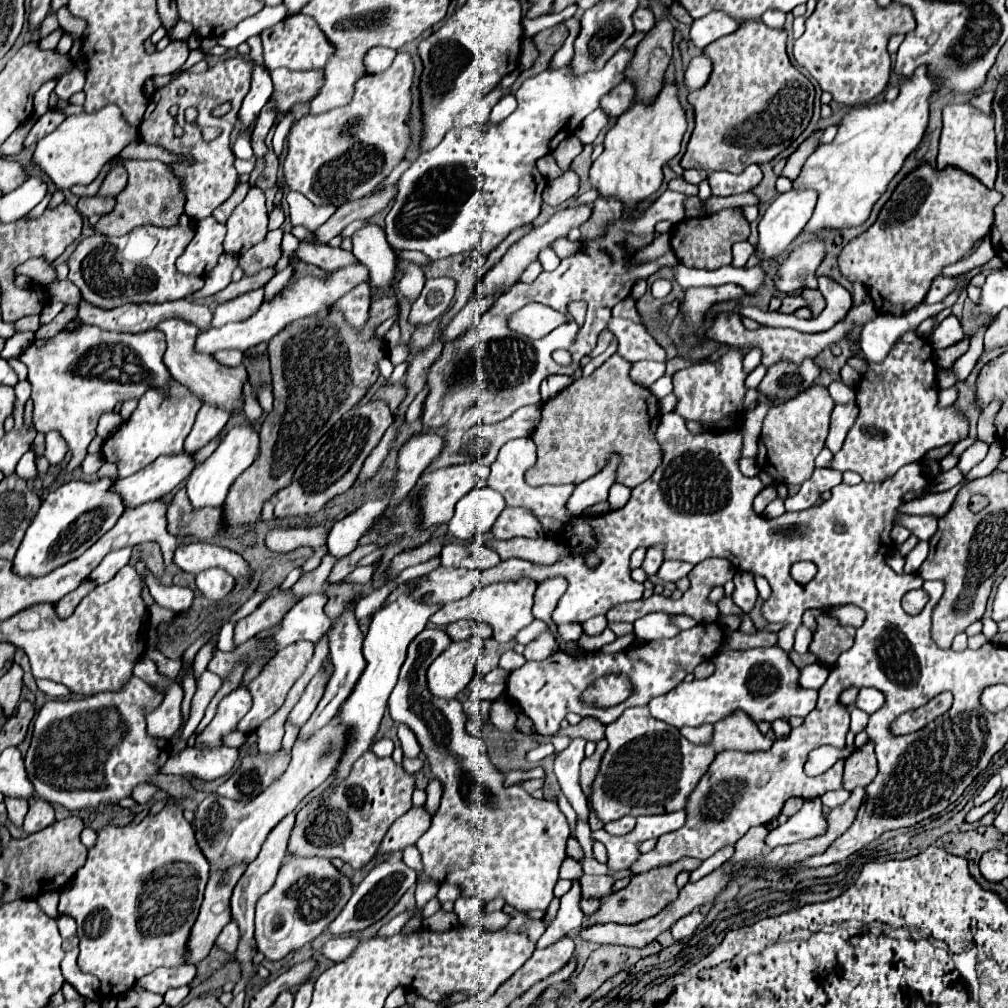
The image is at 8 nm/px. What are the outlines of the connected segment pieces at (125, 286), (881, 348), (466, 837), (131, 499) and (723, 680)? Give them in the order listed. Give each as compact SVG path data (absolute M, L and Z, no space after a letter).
M182 214L178 218L178 224L170 226L170 228L150 226L148 230L158 238L158 244L148 258L142 258L136 262L126 260L122 254L124 246L128 242L128 236L108 238L102 234L94 234L90 238L84 238L76 246L76 250L68 258L68 268L70 268L68 280L80 288L82 298L86 302L90 302L92 306L102 308L102 310L110 310L110 308L116 308L116 306L122 306L128 302L162 304L168 300L188 298L192 292L196 292L204 286L204 278L184 276L174 266L176 258L184 252L184 248L190 244L190 240L194 236L196 220Z
M997 257L993 258L989 261L988 264L983 265L979 269L974 269L973 271L969 272L968 276L965 276L958 282L955 290L951 294L936 304L920 304L918 308L914 308L910 312L898 317L891 314L878 314L876 316L876 320L872 320L872 322L864 324L864 328L862 328L862 334L860 334L860 348L862 348L864 356L866 356L870 362L876 362L876 364L880 364L880 362L882 362L882 360L888 356L888 352L894 348L896 340L898 340L902 334L906 334L906 332L910 332L910 330L916 330L916 326L919 326L920 322L924 322L928 316L935 316L938 314L938 312L944 310L944 308L951 307L956 302L958 298L958 292L962 287L969 285L971 279L979 272L985 269L994 269L999 265L998 262L999 259Z
M424 628L408 646L406 662L402 664L398 684L394 686L388 710L394 724L408 726L422 746L424 756L430 762L432 774L442 782L444 792L440 806L432 818L432 826L418 838L418 850L422 856L422 872L418 874L418 882L448 882L456 884L462 892L462 898L476 896L484 904L494 898L504 898L506 904L514 906L516 910L546 910L550 900L554 898L554 886L558 882L558 868L566 856L566 840L570 838L570 828L566 816L558 808L554 800L538 800L530 796L520 786L506 786L504 774L498 770L486 752L486 746L466 730L466 716L462 712L462 704L452 700L436 698L428 692L426 686L426 668L432 660L446 650L452 638L442 628Z
M180 452L176 456L156 458L156 462L148 464L144 470L128 478L118 478L110 490L118 492L124 502L124 508L130 510L170 494L188 478L192 470L192 456Z
M780 646L758 648L758 650L734 650L734 652L730 648L722 648L712 656L711 661L716 664L712 676L704 680L683 681L668 694L654 698L648 704L650 714L666 724L682 728L682 726L700 726L708 722L714 724L722 716L728 716L728 712L734 710L748 712L754 722L762 720L774 722L791 716L804 718L816 706L818 692L800 686L798 682L800 670L792 664L788 654Z

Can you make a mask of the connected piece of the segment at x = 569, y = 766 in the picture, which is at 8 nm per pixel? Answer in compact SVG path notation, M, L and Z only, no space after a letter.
M574 738L570 742L570 746L566 750L562 750L558 754L558 758L554 760L554 774L556 774L556 778L562 786L564 796L568 798L572 808L576 810L578 818L588 820L590 808L588 808L586 796L584 796L584 792L580 788L580 782L578 782L580 762L584 760L584 746L586 746L584 738Z

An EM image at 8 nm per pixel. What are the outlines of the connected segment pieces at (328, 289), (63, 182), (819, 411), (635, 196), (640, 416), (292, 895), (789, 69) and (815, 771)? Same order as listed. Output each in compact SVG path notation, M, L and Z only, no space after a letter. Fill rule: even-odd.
M362 264L348 266L344 270L332 272L326 280L320 280L316 276L292 280L290 286L282 294L278 294L270 304L264 302L262 308L252 318L248 318L244 322L236 322L236 324L226 324L222 328L212 328L212 330L200 332L196 338L196 350L200 354L208 354L208 356L214 356L220 350L242 350L244 352L244 350L260 344L260 342L268 342L274 334L284 330L290 322L300 320L304 316L314 316L322 310L326 310L328 304L332 304L336 298L340 298L342 294L352 290L352 286L356 286L360 282L368 282L368 272L364 270Z
M106 106L96 114L82 112L78 116L66 116L54 132L36 144L32 164L44 172L58 190L70 190L76 184L90 184L100 174L102 166L136 138L136 128L124 122L120 110L116 110L116 106Z
M814 384L808 390L800 392L796 398L788 402L780 402L770 406L762 436L758 442L756 464L760 470L768 472L780 484L802 484L806 482L816 470L816 456L824 448L828 430L830 430L830 416L834 410L834 402L826 390L826 386Z
M664 84L662 94L658 94L650 106L630 106L608 130L604 140L604 152L598 160L594 160L590 168L592 188L598 190L600 196L620 200L628 212L636 210L642 200L646 200L660 188L662 166L680 152L684 132L686 116L684 108L676 98L676 86Z
M616 352L588 378L580 378L572 382L572 386L564 388L556 398L552 398L552 402L546 402L542 406L542 420L532 432L532 440L538 446L538 462L532 466L532 470L528 470L526 480L530 482L530 486L584 482L606 464L608 454L612 452L618 452L622 456L618 482L634 488L650 478L650 474L660 466L660 458L662 458L660 446L654 438L656 426L660 422L658 400L646 388L634 384L628 372L630 372L630 362Z
M290 858L290 860L286 860L278 872L276 884L256 904L258 950L268 960L282 960L288 952L294 952L296 948L310 944L340 914L340 910L350 900L352 890L354 890L352 880L344 872L340 872L328 858ZM278 910L294 912L294 928L284 940L274 942L268 936L264 936L264 916L268 912L278 912Z
M762 20L744 22L744 26L736 32L706 46L704 56L712 60L714 70L706 86L688 96L688 102L694 108L696 126L682 158L682 168L700 168L706 172L728 170L732 174L740 174L750 164L774 160L806 130L814 112L814 86L792 66L786 52L784 30L768 30Z
M820 746L816 750L810 752L808 756L808 762L804 766L804 772L808 776L818 776L822 772L826 772L836 760L840 758L848 758L848 754L852 752L852 748L844 748L844 750L838 750L834 746Z

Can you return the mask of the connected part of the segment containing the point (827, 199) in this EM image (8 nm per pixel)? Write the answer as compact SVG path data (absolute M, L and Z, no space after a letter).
M918 68L912 78L900 82L900 96L894 102L880 102L880 104L868 104L868 106L856 106L852 112L848 112L840 126L836 140L832 144L822 144L802 166L802 172L798 174L794 188L796 190L816 190L818 200L808 224L804 226L806 234L820 234L822 230L832 228L854 228L860 226L872 210L872 204L882 196L888 182L894 178L894 174L900 170L904 158L916 150L920 144L924 130L928 126L928 100L934 92L934 82L928 78L926 68Z

